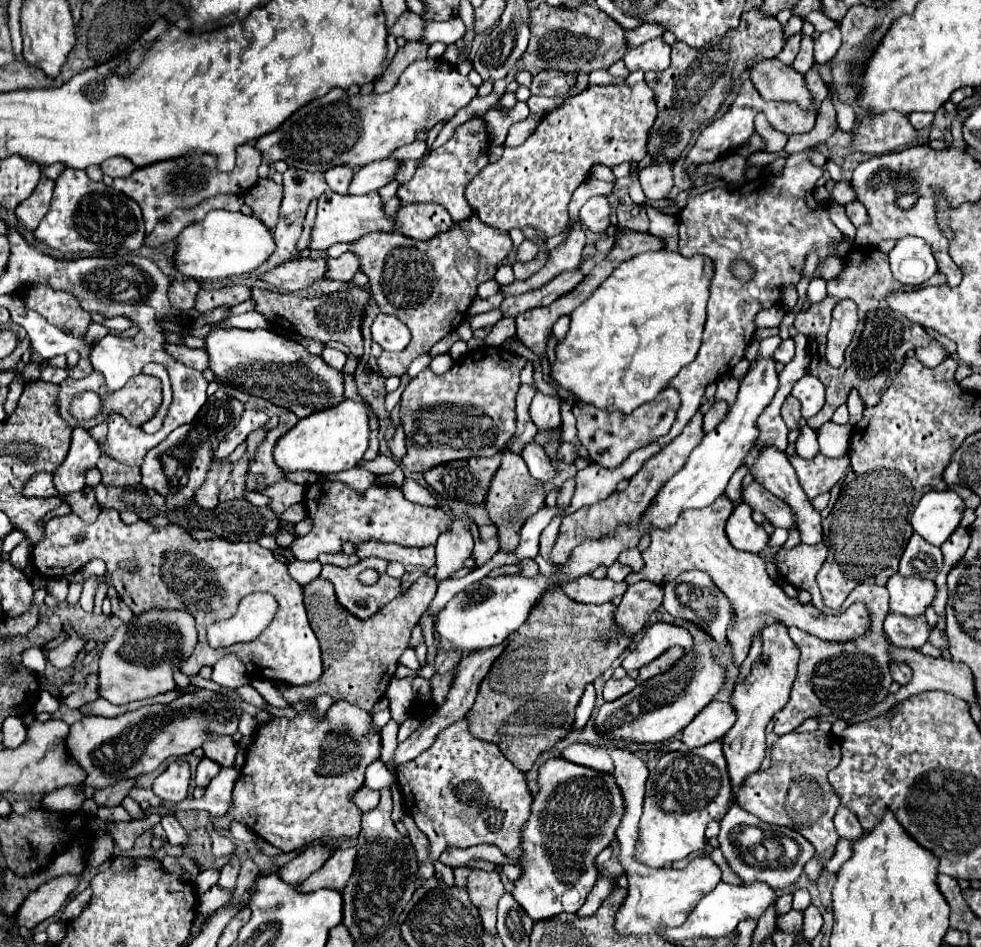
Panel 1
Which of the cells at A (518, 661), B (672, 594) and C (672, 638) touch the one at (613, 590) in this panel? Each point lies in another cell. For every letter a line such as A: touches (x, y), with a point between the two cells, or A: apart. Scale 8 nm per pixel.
A: touches (582, 602)
B: apart
C: apart

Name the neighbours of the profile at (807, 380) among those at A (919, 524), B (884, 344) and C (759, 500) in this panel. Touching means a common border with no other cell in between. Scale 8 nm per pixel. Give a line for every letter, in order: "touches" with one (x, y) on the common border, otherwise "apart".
A: apart
B: touches (825, 393)
C: apart

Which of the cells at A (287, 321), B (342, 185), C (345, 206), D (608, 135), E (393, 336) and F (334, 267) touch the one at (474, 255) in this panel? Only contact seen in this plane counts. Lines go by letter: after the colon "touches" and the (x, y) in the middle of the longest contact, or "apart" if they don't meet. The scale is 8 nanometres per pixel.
A: touches (370, 293)
B: apart
C: touches (372, 232)
D: touches (489, 224)
E: touches (405, 325)
F: touches (357, 257)

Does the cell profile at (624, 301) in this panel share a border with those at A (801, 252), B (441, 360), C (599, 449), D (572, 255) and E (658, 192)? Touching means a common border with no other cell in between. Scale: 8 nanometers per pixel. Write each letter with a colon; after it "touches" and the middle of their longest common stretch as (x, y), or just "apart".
A: touches (706, 308)
B: apart
C: touches (618, 409)
D: apart
E: apart

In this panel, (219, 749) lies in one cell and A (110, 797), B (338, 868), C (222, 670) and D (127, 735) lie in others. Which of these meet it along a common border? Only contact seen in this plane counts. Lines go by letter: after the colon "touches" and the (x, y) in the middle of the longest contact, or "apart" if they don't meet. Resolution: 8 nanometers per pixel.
A: apart
B: apart
C: apart
D: touches (215, 735)

